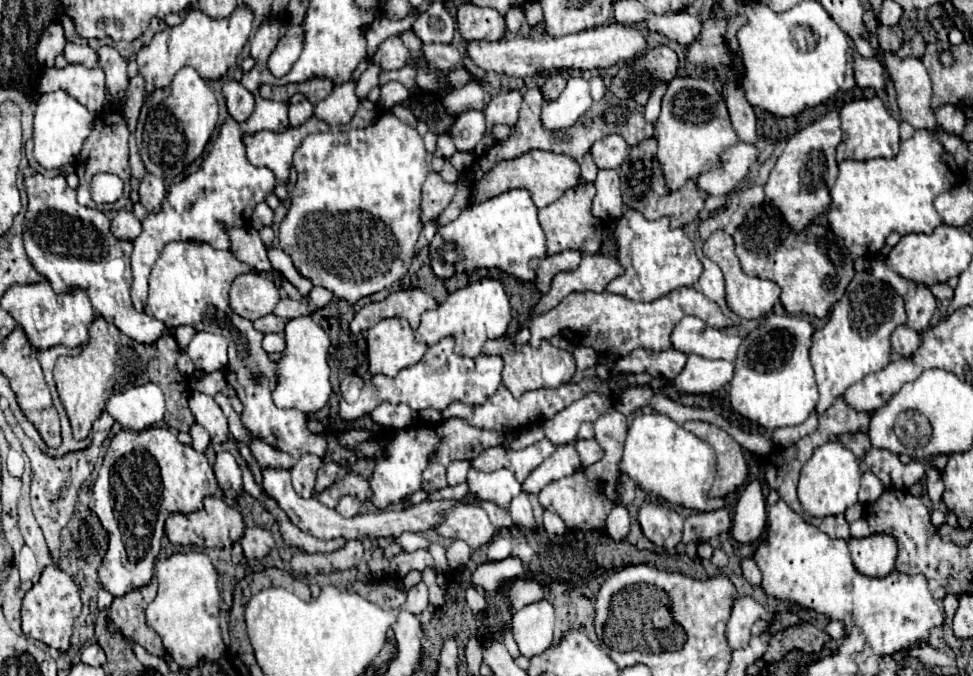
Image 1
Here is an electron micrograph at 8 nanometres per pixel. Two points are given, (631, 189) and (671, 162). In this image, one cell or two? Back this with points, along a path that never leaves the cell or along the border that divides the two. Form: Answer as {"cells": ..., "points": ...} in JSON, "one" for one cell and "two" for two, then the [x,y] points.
{"cells":"two","points":[[654,136],[658,141],[657,159],[660,161],[664,171],[668,188],[676,191],[688,180],[697,181]]}

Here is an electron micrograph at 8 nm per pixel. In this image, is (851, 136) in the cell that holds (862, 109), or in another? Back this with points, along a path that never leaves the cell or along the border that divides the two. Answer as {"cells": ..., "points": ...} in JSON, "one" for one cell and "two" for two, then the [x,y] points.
{"cells":"one","points":[[854,123]]}

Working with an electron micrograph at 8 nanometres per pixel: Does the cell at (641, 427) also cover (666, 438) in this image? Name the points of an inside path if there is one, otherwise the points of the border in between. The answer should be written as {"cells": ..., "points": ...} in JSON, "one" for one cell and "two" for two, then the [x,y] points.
{"cells":"one","points":[[653,432]]}

